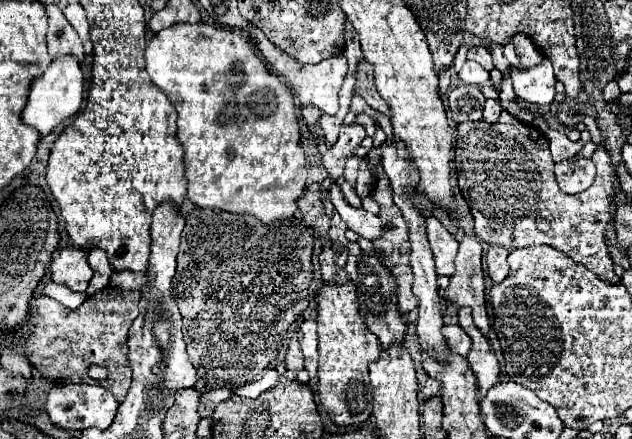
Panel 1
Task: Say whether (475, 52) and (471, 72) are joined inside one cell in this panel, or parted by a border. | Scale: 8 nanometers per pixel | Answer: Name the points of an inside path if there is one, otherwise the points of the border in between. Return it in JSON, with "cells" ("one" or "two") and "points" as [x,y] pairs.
{"cells":"two","points":[[468,60],[472,60],[476,63],[479,63],[480,65],[482,65],[482,67],[484,67],[484,69],[486,69],[486,71],[490,72]]}

